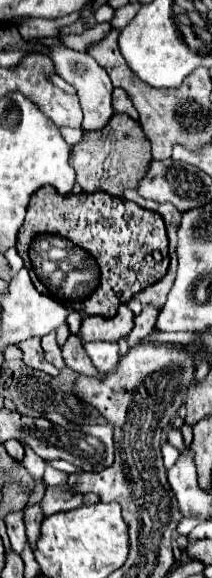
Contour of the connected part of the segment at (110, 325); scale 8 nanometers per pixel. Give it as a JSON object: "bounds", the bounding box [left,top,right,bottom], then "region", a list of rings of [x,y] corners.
{"bounds":[79,306,133,342],"region":[[[121,306],[113,318],[101,318],[101,316],[85,316],[79,336],[83,342],[93,340],[107,340],[117,342],[119,338],[125,338],[133,328],[133,312],[127,306]]]}

